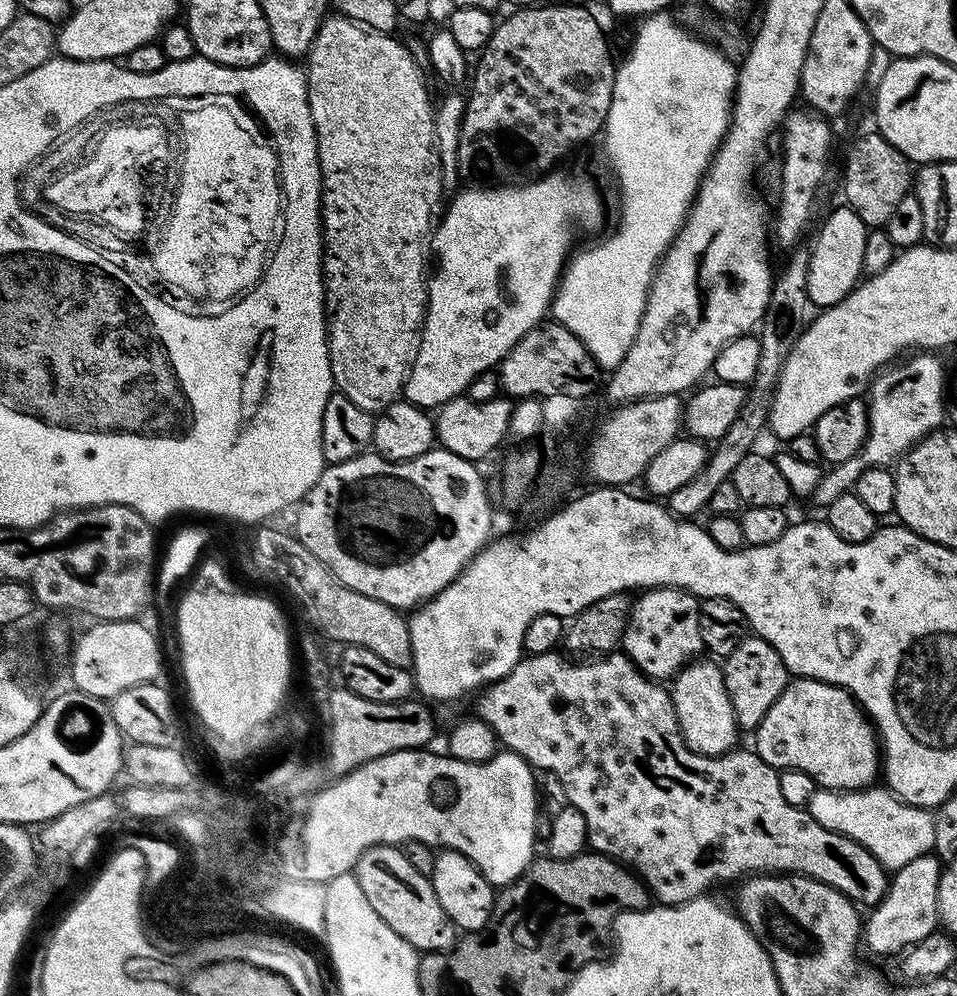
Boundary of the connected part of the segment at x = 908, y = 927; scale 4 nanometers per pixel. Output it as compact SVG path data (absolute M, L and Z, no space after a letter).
M932 854L914 858L914 862L906 862L906 866L895 869L894 875L889 879L887 892L863 921L862 944L867 951L869 948L880 956L895 957L937 931L936 895L941 871L941 861Z

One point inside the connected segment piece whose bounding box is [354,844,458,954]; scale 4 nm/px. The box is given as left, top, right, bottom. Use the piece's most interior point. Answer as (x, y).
(404, 899)

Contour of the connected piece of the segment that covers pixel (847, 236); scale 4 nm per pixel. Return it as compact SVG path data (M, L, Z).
M847 206L836 208L824 220L816 241L810 244L811 256L808 270L808 298L817 309L832 308L842 298L851 294L852 289L861 283L864 267L862 253L866 251L866 238L869 227Z

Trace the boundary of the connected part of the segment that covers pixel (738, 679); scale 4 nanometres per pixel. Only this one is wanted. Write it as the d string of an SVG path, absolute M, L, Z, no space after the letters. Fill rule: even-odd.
M749 635L723 661L724 681L730 694L730 702L734 706L736 723L741 729L755 730L760 727L762 718L774 706L774 702L782 694L782 690L790 683L790 673L782 658L778 658L778 650L770 646L759 636Z

